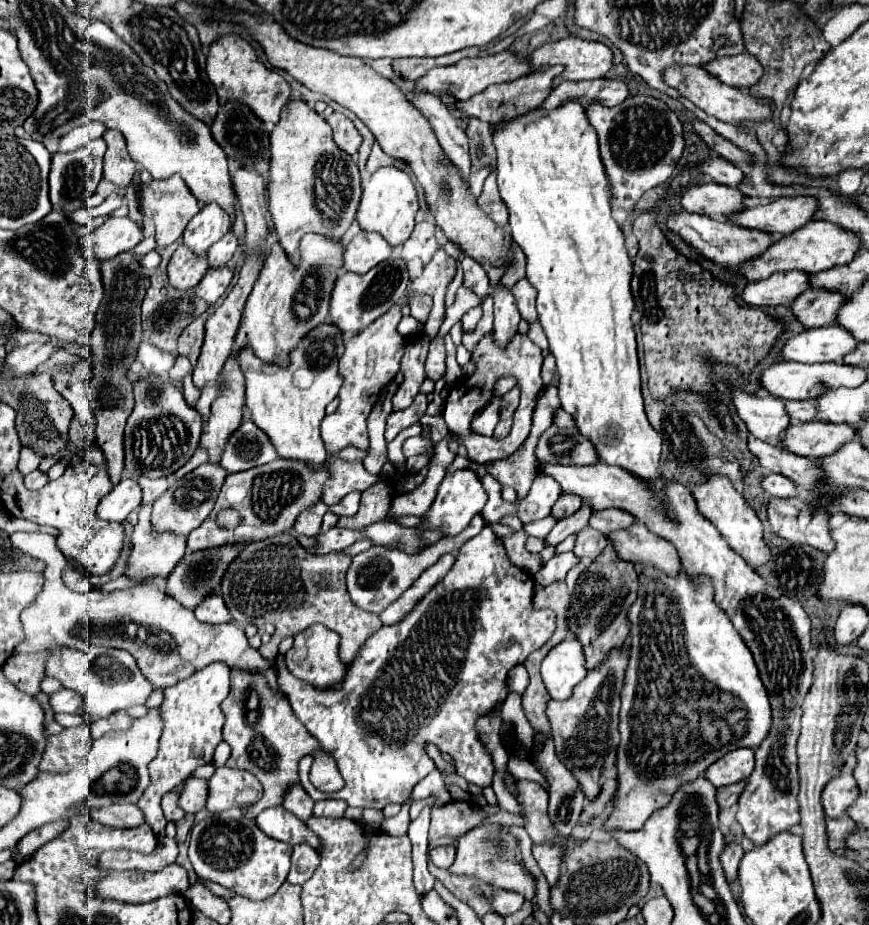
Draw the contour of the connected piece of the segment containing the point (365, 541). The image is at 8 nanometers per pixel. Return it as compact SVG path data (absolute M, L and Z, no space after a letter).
M363 538L362 540L358 540L358 542L355 542L353 545L346 548L344 553L353 557L361 552L368 550L373 545L373 542L369 538Z

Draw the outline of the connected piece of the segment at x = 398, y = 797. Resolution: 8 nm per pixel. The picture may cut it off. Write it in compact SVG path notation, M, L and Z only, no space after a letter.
M490 524L484 526L484 530L470 538L458 552L456 556L456 562L452 566L452 570L444 576L442 582L438 582L430 594L426 594L418 606L410 612L410 616L406 620L402 620L400 624L394 624L394 626L382 626L376 634L372 634L366 644L362 646L360 654L356 656L356 660L352 664L348 664L348 674L346 674L346 680L342 684L338 684L338 688L328 688L328 690L318 690L310 684L302 684L302 680L296 680L288 670L286 670L286 664L284 664L284 656L278 656L278 670L280 670L280 686L282 686L282 692L288 696L288 702L296 714L296 718L306 726L306 730L318 740L320 748L330 754L334 760L336 760L336 766L344 778L344 788L338 790L338 792L332 792L332 794L326 794L326 792L318 792L314 788L314 784L308 780L308 772L310 772L310 766L314 762L314 756L304 756L300 760L300 784L302 788L310 794L312 800L326 800L326 798L336 798L336 800L344 800L348 806L360 806L360 808L384 808L386 804L390 802L406 802L406 798L412 794L412 788L424 778L428 776L428 772L434 770L434 762L426 756L424 752L424 744L426 742L432 742L436 744L442 752L448 752L452 754L452 758L456 760L456 772L466 778L468 782L474 782L476 786L488 786L492 782L492 774L494 774L494 768L492 768L492 760L490 760L490 754L484 750L482 742L478 740L478 734L476 734L476 728L474 728L474 722L480 714L492 710L498 702L502 702L508 692L506 692L506 674L512 666L516 664L522 664L526 660L526 656L530 656L530 652L542 648L542 644L546 644L546 640L554 634L554 628L556 628L556 616L554 612L536 612L532 608L532 596L534 596L534 580L532 576L525 570L514 566L508 558L508 552L504 548L504 542L500 536L496 536L496 532L492 530Z

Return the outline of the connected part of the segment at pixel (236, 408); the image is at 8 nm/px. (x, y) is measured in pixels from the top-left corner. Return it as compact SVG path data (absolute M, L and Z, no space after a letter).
M230 356L224 366L220 386L222 386L222 396L212 404L212 414L204 428L206 434L202 434L202 438L200 438L200 446L208 450L210 462L220 462L220 452L222 452L228 436L242 422L244 376L242 376L234 356Z

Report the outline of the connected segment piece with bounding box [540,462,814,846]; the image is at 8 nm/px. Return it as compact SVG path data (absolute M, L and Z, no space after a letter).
M540 462L540 470L548 472L550 476L554 476L560 486L562 492L566 494L578 494L582 500L588 500L590 506L594 510L602 510L602 508L622 508L626 512L630 512L632 516L636 516L638 522L642 522L650 532L654 532L656 536L672 542L680 554L682 560L682 568L684 572L690 576L690 580L696 580L700 576L710 578L712 588L714 588L714 602L726 612L726 616L730 618L730 622L734 624L736 632L742 636L744 644L750 648L754 662L760 670L760 678L768 690L770 696L770 704L772 704L772 730L768 734L768 738L758 746L756 750L756 768L748 778L748 784L738 800L738 812L736 812L736 820L740 822L744 834L756 844L762 846L766 844L770 838L774 838L776 834L790 830L792 826L800 824L800 812L798 812L798 760L796 760L796 740L800 736L800 716L802 716L802 700L812 684L812 658L814 658L814 646L812 646L812 638L810 638L810 618L804 612L802 604L798 604L798 600L788 598L786 594L778 592L776 588L768 586L762 576L758 576L744 560L742 556L738 556L728 544L726 540L720 536L720 532L712 526L710 520L706 520L700 512L698 506L694 504L694 496L692 492L678 484L678 482L670 482L664 480L664 488L656 490L652 484L642 482L640 476L634 476L630 472L626 472L624 468L618 466L608 466L608 464L594 464L594 466L556 466L556 464L548 464L548 462Z

